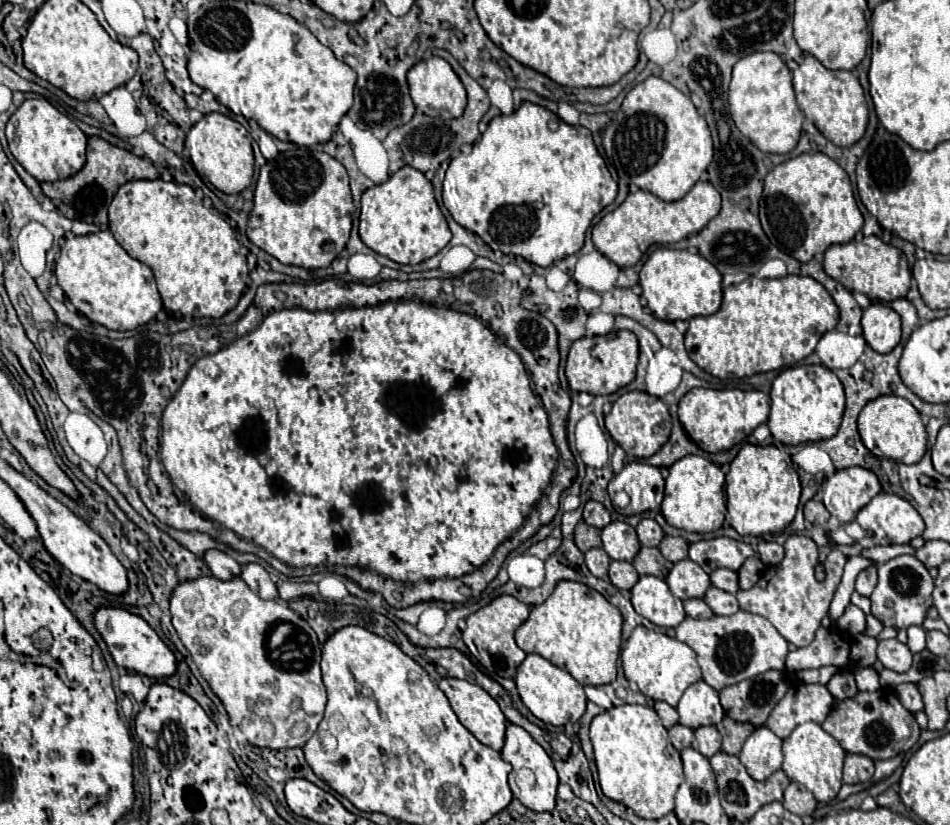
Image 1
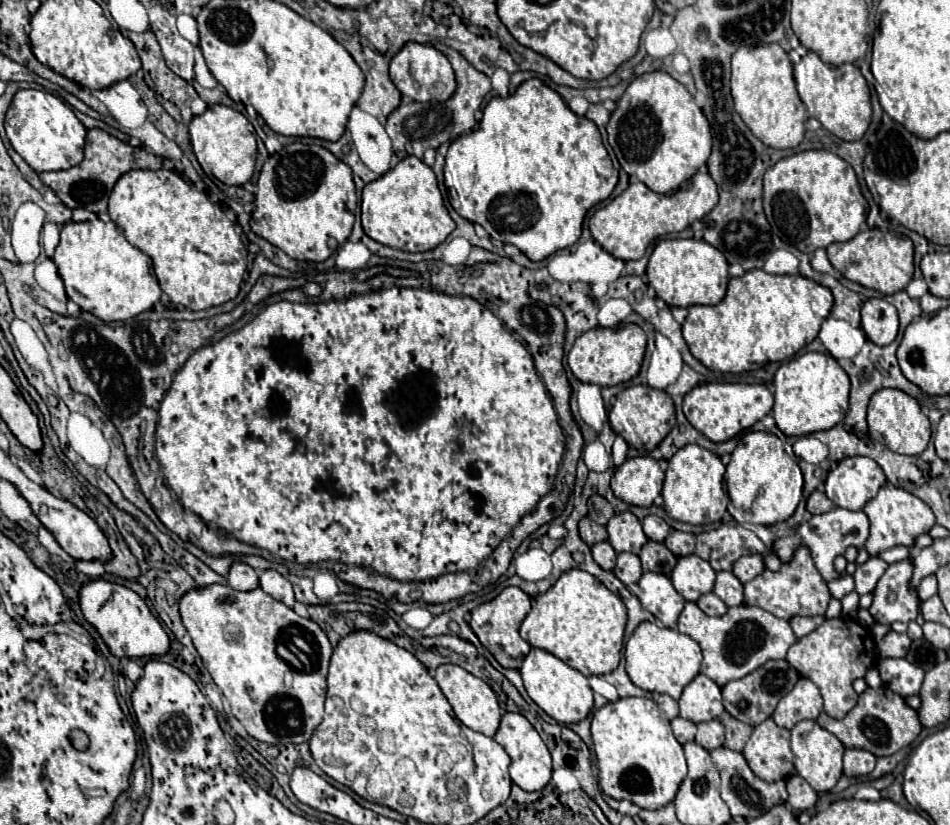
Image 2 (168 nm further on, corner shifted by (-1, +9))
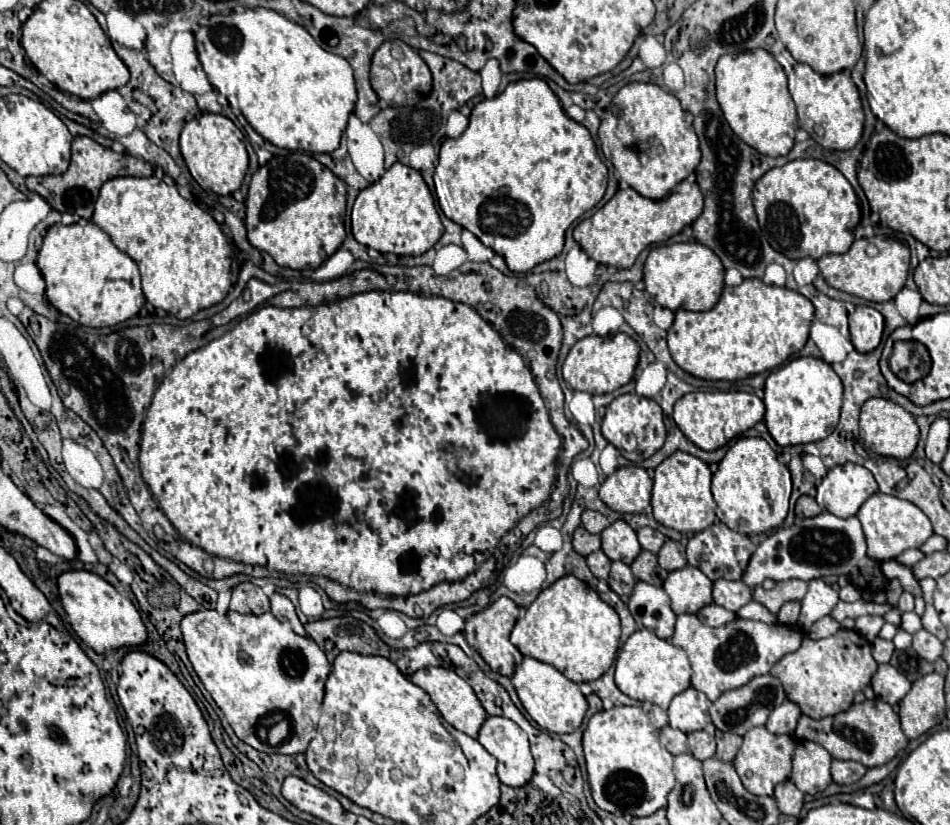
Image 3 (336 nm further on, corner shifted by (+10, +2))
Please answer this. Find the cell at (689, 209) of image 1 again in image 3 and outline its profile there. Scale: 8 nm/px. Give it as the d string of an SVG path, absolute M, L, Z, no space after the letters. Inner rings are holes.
M680 182L680 192L672 192L664 200L650 200L640 196L636 190L626 188L618 190L610 202L606 202L600 210L596 210L590 218L584 218L574 228L574 240L584 248L584 252L604 266L614 268L630 268L638 254L656 242L666 242L674 234L678 234L684 226L692 224L704 206L702 192L696 182Z

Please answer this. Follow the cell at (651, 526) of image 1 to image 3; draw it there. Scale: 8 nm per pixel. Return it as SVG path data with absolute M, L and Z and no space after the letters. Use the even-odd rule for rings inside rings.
M640 528L638 530L638 540L640 540L644 550L648 550L652 554L658 554L658 550L662 548L666 536L662 532L658 532L658 530L652 530L652 528Z

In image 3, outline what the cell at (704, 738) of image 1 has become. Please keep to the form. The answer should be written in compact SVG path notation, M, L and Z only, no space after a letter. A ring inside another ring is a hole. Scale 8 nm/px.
M698 730L698 732L688 734L688 748L698 760L706 760L716 754L716 740L704 730Z

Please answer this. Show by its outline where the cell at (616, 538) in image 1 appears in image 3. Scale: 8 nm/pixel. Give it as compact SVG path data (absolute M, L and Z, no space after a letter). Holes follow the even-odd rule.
M616 520L612 522L602 534L602 552L610 560L620 560L624 564L632 564L634 558L640 554L642 548L638 548L638 538L636 532L624 522Z

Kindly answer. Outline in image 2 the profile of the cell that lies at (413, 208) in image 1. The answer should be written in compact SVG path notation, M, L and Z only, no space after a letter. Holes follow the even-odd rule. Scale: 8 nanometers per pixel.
M415 155L399 161L391 171L363 187L361 224L365 233L377 243L409 253L437 247L455 229L455 221L443 205L435 173Z

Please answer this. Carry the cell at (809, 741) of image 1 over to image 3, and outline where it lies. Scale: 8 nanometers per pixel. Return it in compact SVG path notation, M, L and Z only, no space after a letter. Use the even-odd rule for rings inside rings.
M798 740L798 748L792 758L792 778L798 790L804 794L822 792L830 782L832 756L822 744Z

